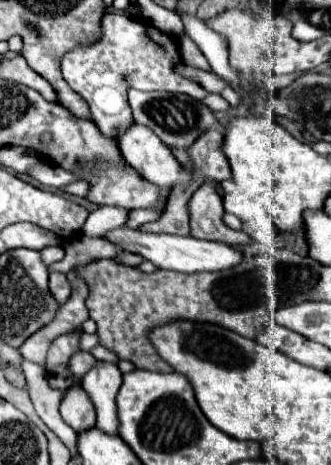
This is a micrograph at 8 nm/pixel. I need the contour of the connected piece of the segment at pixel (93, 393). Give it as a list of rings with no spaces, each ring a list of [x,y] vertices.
[[[97,361],[97,365],[87,371],[81,379],[83,389],[89,393],[97,409],[97,427],[105,433],[117,433],[119,421],[115,411],[115,397],[121,385],[121,371],[117,363]]]

